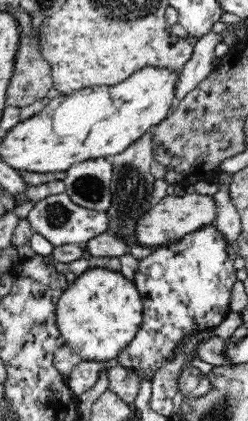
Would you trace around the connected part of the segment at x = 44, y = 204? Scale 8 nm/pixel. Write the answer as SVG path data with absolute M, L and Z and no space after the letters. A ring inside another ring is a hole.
M65 192L39 200L29 212L27 220L33 231L45 237L53 246L87 243L90 239L105 232L109 223L108 215L105 212L81 207L73 203Z

